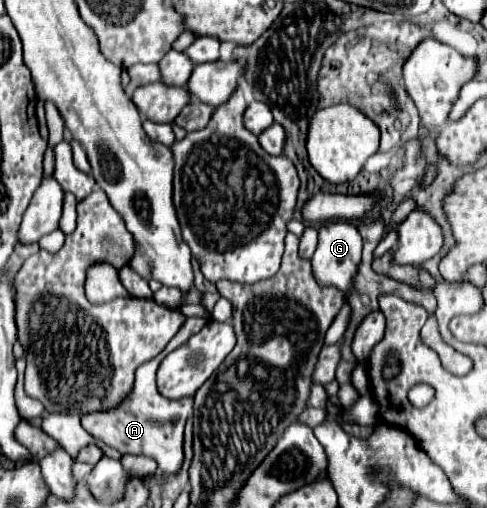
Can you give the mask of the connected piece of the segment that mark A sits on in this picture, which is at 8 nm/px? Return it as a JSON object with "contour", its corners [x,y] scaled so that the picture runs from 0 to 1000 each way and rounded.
{"contour":[[[388,624],[380,632],[380,640],[368,648],[368,656],[351,667],[343,687],[335,687],[318,707],[294,715],[281,726],[277,762],[273,762],[273,774],[265,778],[265,785],[253,789],[240,805],[166,817],[170,844],[187,860],[211,868],[216,876],[224,876],[224,880],[232,880],[232,884],[240,884],[248,892],[310,900],[310,904],[318,904],[326,911],[326,923],[335,931],[359,931],[372,919],[372,911],[376,911],[376,841],[380,841],[384,821],[396,813],[396,781],[392,785],[359,785],[359,789],[335,781],[326,774],[326,766],[322,766],[318,738],[322,738],[326,715],[339,707],[339,699],[359,691],[392,659],[409,656],[421,636],[425,632],[413,628],[413,624]]]}

